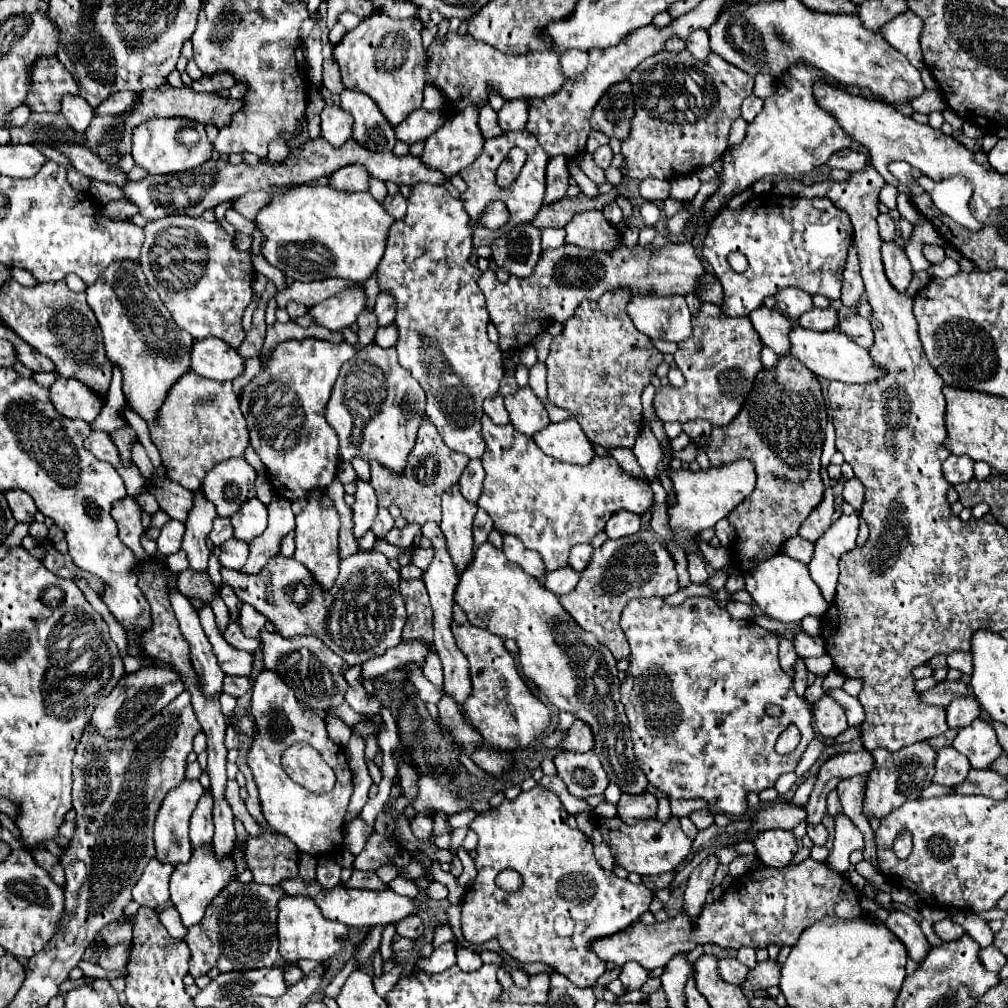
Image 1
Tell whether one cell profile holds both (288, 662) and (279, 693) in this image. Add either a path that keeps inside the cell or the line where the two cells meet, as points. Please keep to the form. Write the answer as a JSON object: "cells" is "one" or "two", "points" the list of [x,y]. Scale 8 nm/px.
{"cells":"two","points":[[265,669],[277,671],[282,681],[285,681],[285,684],[293,690],[300,705],[308,707],[310,711],[321,713]]}

